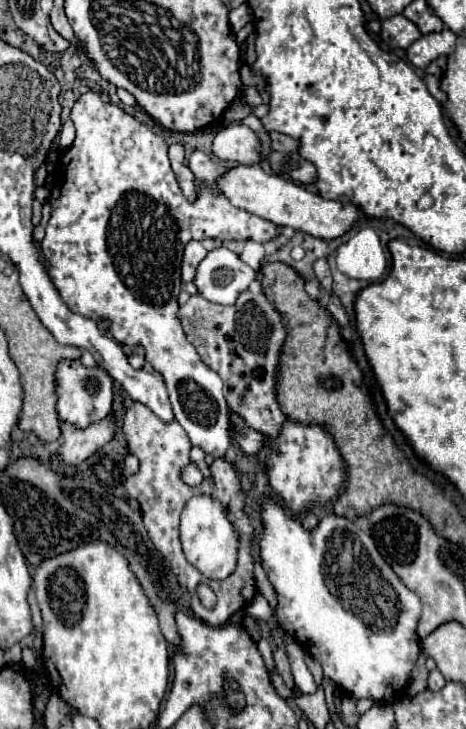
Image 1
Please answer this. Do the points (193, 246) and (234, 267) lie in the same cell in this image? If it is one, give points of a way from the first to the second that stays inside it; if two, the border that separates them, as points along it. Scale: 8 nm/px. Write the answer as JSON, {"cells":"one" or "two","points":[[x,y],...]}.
{"cells":"two","points":[[193,282],[195,278],[195,271],[198,267],[198,264],[202,262],[202,260],[208,255],[209,252]]}

